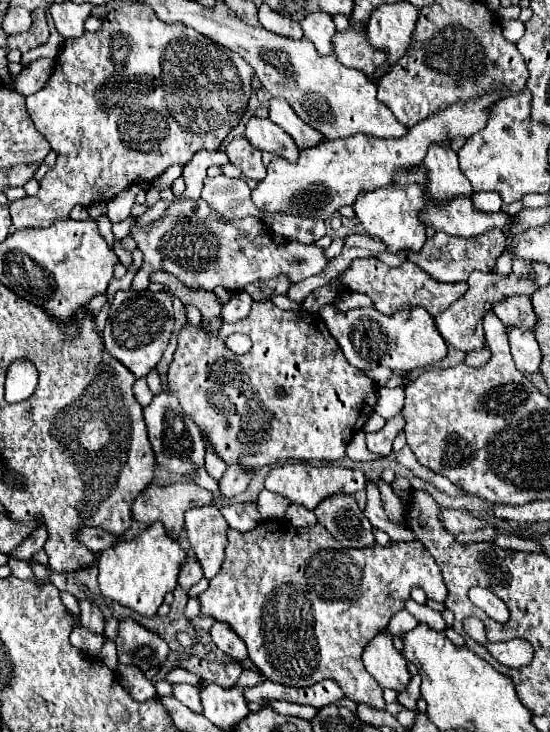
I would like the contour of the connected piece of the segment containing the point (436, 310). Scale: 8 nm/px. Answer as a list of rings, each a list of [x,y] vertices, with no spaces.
[[[356,259],[342,273],[342,283],[352,291],[366,293],[368,297],[372,297],[374,307],[384,315],[394,315],[396,311],[416,305],[428,309],[432,315],[440,315],[468,289],[466,283],[440,283],[436,279],[430,279],[430,275],[424,275],[424,271],[420,271],[420,267],[416,267],[412,261],[404,261],[400,267],[392,269],[378,259]]]

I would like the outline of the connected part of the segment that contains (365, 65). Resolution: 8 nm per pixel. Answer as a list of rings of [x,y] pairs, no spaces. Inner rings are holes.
[[[354,23],[346,31],[336,33],[332,37],[332,47],[334,47],[336,59],[344,67],[360,69],[368,77],[374,77],[376,69],[388,61],[388,53],[382,49],[376,49],[368,41],[364,23]]]

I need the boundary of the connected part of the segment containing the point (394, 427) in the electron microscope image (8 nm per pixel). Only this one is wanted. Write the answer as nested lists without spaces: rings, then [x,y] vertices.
[[[402,413],[394,415],[392,419],[386,421],[386,425],[384,425],[380,431],[366,435],[368,449],[374,451],[374,453],[378,453],[378,455],[390,455],[390,453],[392,453],[392,441],[394,441],[394,437],[396,437],[400,431],[404,431],[404,427],[406,427],[404,415],[402,415]]]

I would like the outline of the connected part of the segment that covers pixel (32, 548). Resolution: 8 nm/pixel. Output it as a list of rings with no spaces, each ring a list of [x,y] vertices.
[[[36,527],[36,531],[32,531],[30,537],[26,537],[10,555],[12,555],[14,559],[24,559],[24,561],[28,561],[28,559],[32,559],[32,555],[34,555],[36,551],[40,551],[40,549],[44,547],[44,539],[46,539],[44,527]]]

